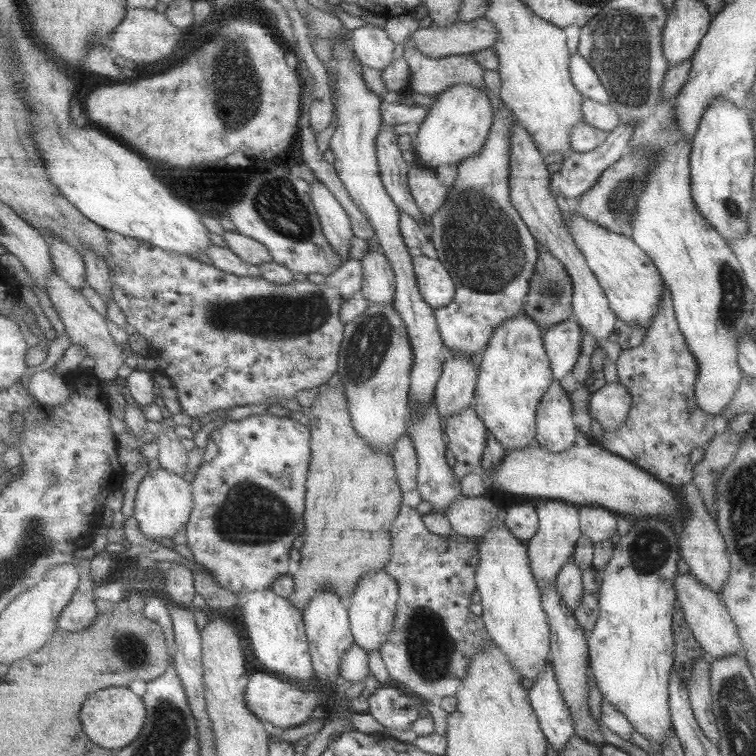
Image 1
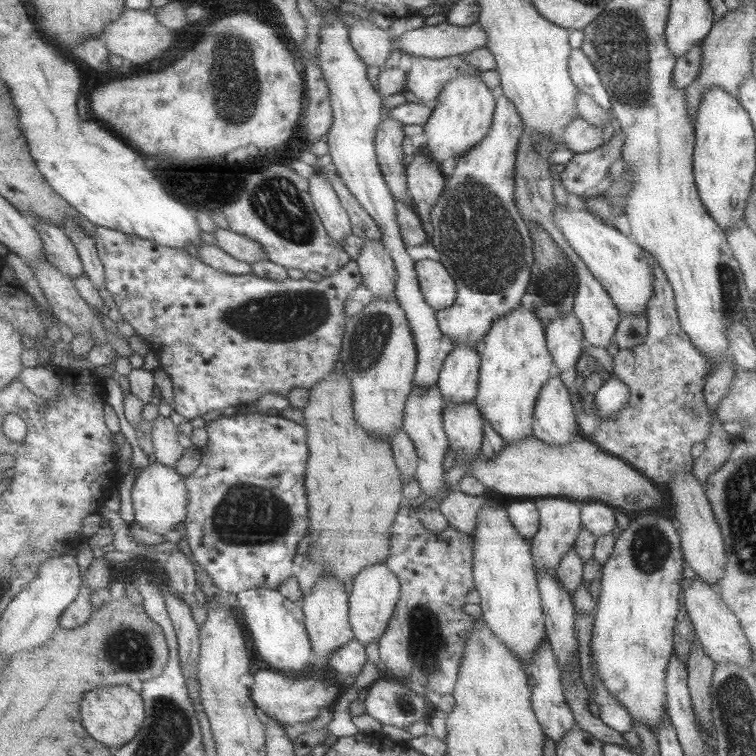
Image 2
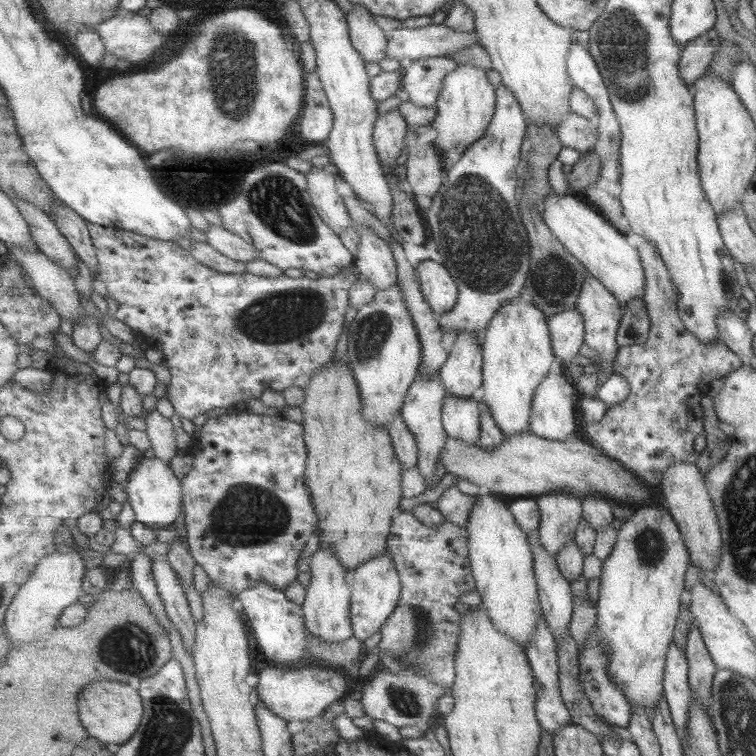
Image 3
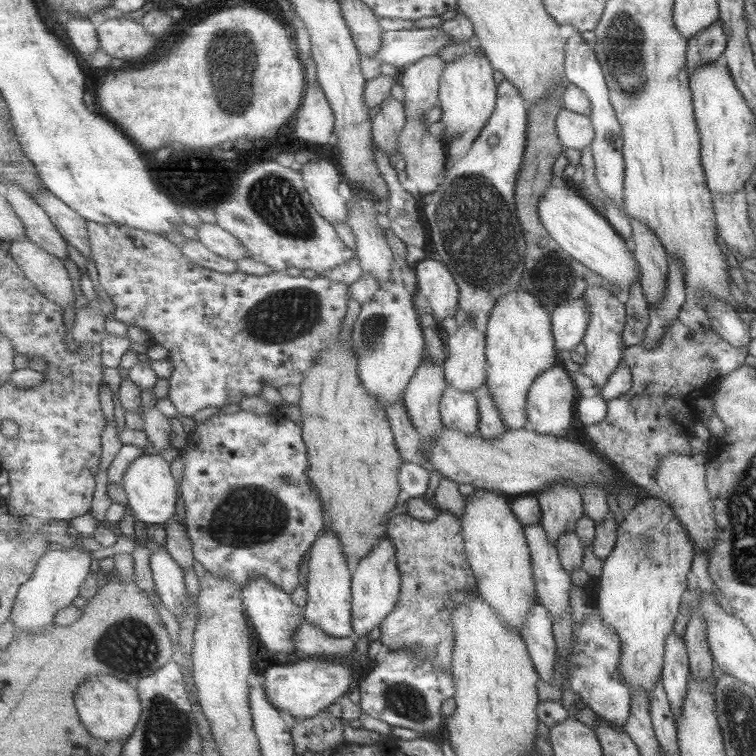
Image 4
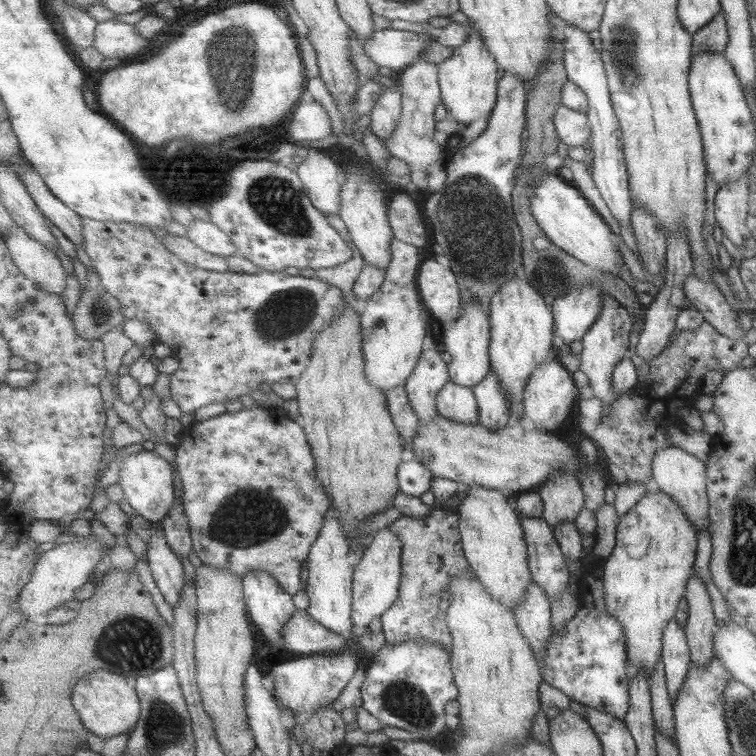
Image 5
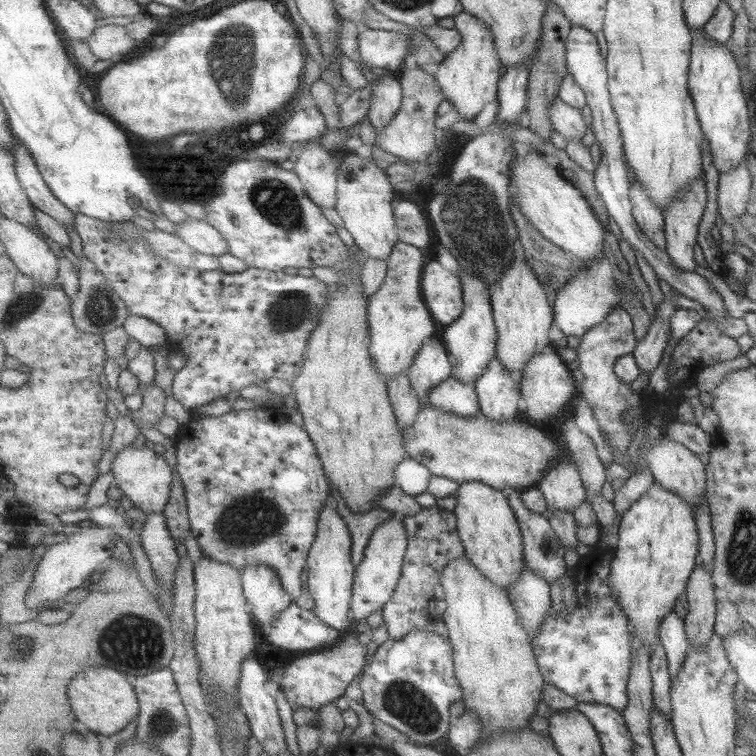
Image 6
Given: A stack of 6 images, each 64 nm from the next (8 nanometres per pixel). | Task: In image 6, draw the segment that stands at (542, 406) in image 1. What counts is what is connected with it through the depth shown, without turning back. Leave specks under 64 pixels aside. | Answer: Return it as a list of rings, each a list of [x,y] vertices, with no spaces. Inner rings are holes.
[[[555,349],[541,351],[540,354],[533,354],[524,365],[522,374],[520,374],[520,394],[525,401],[525,414],[529,422],[553,422],[559,418],[565,410],[565,404],[571,398],[577,397],[577,387],[574,380],[571,380],[565,364]]]

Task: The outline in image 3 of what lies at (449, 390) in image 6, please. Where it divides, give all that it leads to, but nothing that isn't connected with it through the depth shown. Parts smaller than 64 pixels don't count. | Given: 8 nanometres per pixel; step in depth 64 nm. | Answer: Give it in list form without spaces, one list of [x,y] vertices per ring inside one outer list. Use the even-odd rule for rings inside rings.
[[[448,394],[442,409],[448,436],[463,439],[471,445],[480,442],[482,408],[482,403],[473,398]]]

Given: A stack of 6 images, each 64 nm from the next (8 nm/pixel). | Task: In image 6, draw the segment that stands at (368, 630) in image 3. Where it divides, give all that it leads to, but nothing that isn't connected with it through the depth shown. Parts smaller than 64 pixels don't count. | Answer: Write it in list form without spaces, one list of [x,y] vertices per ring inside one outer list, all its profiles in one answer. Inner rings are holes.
[[[397,513],[377,527],[369,541],[365,559],[356,567],[354,595],[350,617],[353,623],[367,620],[374,612],[384,608],[395,595],[397,583],[401,580],[404,560],[409,548],[409,535],[405,527],[405,515]]]

